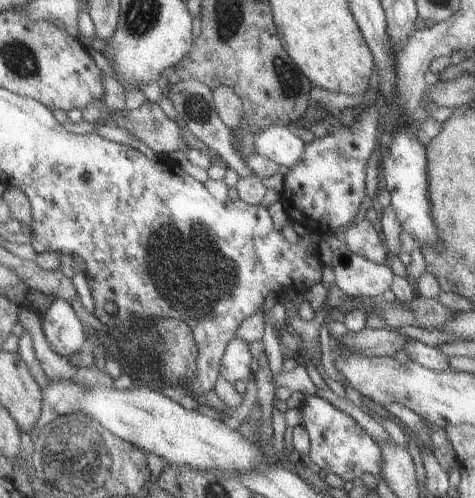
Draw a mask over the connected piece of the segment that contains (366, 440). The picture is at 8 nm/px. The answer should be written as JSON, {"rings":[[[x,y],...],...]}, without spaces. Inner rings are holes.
{"rings":[[[304,395],[303,402],[299,404],[301,412],[301,426],[309,438],[309,459],[325,472],[331,472],[345,482],[351,482],[354,478],[368,473],[379,478],[379,462],[381,462],[381,450],[371,436],[355,422],[351,416],[338,410],[329,402],[317,396]]]}

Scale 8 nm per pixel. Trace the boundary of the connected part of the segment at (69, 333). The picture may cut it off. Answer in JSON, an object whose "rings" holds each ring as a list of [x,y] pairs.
{"rings":[[[55,298],[39,318],[42,334],[55,354],[69,358],[87,346],[84,330],[69,301]]]}

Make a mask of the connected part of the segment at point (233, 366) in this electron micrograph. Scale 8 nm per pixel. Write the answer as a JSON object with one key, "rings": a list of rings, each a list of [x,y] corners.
{"rings":[[[233,337],[225,346],[223,356],[221,356],[218,376],[224,378],[229,383],[237,380],[246,382],[251,374],[249,364],[251,362],[251,352],[247,348],[247,342]]]}

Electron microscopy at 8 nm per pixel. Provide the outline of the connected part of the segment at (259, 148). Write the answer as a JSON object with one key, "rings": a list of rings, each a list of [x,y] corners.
{"rings":[[[267,126],[253,136],[253,154],[288,169],[301,158],[304,149],[305,144],[287,127]]]}

